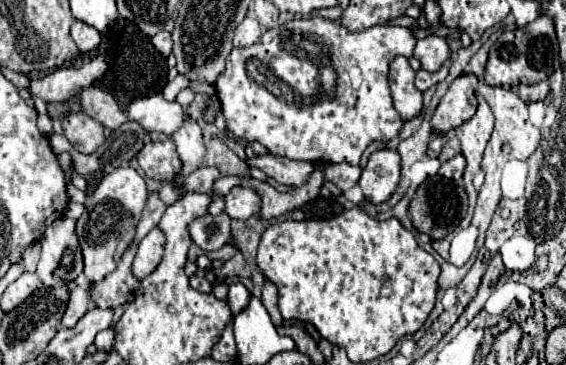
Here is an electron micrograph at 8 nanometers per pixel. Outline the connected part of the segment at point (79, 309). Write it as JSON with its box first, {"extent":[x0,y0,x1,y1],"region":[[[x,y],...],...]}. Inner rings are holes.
{"extent":[61,284,89,328],"region":[[[73,284],[69,290],[69,302],[67,302],[67,310],[61,318],[61,324],[71,328],[77,324],[77,320],[89,310],[89,292],[85,284]]]}

